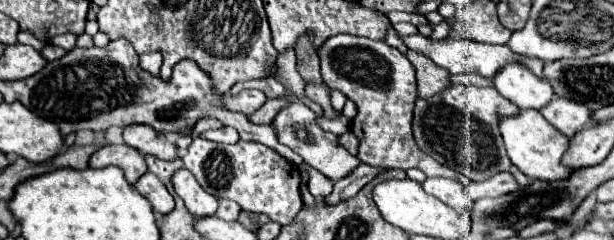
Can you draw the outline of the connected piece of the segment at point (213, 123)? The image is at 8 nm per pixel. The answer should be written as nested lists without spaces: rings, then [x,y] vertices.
[[[200,118],[192,130],[192,136],[198,136],[204,130],[214,130],[214,128],[222,128],[222,122],[218,122],[216,118]]]

